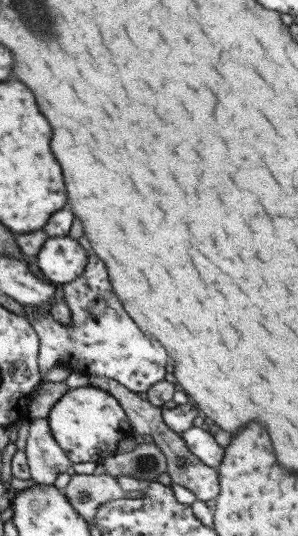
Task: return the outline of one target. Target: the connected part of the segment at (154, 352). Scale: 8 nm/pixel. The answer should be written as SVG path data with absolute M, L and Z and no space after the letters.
M94 253L87 256L87 262L83 272L72 281L62 284L63 300L68 306L70 326L64 326L56 322L52 317L44 317L43 314L24 314L27 322L33 326L37 333L39 346L37 351L37 367L40 375L48 373L52 367L65 367L71 372L79 372L86 375L97 375L112 379L126 387L127 390L138 392L146 391L157 381L164 380L164 369L167 360L167 353L152 336L145 334L138 329L138 326L130 319L130 316L123 310L118 298L111 290L104 263Z

